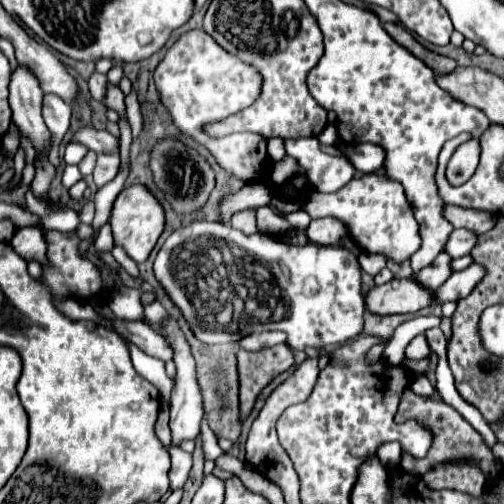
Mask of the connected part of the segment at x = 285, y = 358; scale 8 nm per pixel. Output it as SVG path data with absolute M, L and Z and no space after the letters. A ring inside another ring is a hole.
M280 343L256 353L238 351L238 383L240 383L240 423L254 409L260 391L280 373L294 365L294 355L288 345Z

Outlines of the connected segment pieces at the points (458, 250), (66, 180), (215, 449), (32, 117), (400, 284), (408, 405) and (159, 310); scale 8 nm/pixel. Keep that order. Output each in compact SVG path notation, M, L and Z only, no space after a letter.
M454 229L450 235L450 241L446 243L446 253L452 257L464 257L468 255L478 243L478 235L470 229Z
M66 165L66 167L64 167L64 175L62 175L62 185L68 189L68 187L72 187L78 179L82 179L78 167L76 167L76 165Z
M206 417L202 419L202 425L200 425L200 437L202 437L202 451L204 451L204 459L216 459L216 457L220 457L222 455L222 449L218 447L218 443L216 443L216 435L214 435L214 431L210 429L210 425L208 425L208 421L206 421Z
M18 65L12 73L8 89L12 121L24 135L28 135L34 141L36 151L40 153L44 147L50 145L50 131L46 129L40 113L44 97L40 81L38 77L34 77L34 73L30 73L30 69Z
M414 277L392 279L386 285L374 287L366 295L366 307L378 315L394 313L416 313L436 303L434 291L420 285Z
M404 389L404 395L400 399L398 413L396 413L394 421L402 423L402 421L408 421L408 419L414 419L420 425L424 425L432 433L434 445L430 447L430 451L428 451L428 455L424 459L416 459L416 457L404 453L402 455L402 467L404 469L410 469L416 475L424 475L436 463L444 463L444 461L450 461L450 459L474 459L474 461L478 461L478 465L482 465L482 471L484 471L486 477L496 473L496 459L494 459L490 447L486 447L484 441L480 439L480 435L470 427L470 423L466 423L464 417L460 417L442 399L422 397L422 395L416 395L412 389Z
M154 301L148 307L144 307L144 311L146 311L148 323L152 323L152 325L164 325L168 321L168 313L166 313L166 309L158 301Z

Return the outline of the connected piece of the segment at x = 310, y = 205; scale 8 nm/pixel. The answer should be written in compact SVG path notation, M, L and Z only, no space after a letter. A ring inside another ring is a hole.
M366 173L360 179L352 179L348 185L334 193L310 193L302 209L312 217L338 217L350 229L354 243L366 253L380 253L388 259L402 263L410 259L420 247L418 223L412 215L410 203L398 181L386 177L384 173Z

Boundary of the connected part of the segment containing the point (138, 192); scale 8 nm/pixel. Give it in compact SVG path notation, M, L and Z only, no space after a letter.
M130 185L126 189L122 189L122 193L118 195L118 199L114 201L114 209L112 209L112 217L110 217L110 225L112 225L112 235L114 235L114 243L122 245L124 251L136 261L142 263L148 259L150 251L154 249L158 237L164 231L166 225L166 217L164 217L164 207L160 205L160 201L154 197L154 193L142 185Z

